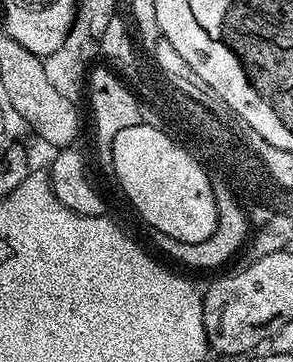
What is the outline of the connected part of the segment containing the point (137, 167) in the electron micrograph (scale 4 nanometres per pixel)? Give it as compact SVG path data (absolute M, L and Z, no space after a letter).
M128 125L128 129L120 129L120 133L116 133L116 137L112 141L108 152L108 158L114 162L114 175L118 178L118 183L122 186L122 191L126 194L126 199L132 206L138 210L138 215L150 227L155 227L162 235L170 235L169 237L175 243L199 243L208 237L212 237L212 233L216 229L216 198L210 199L210 188L206 187L206 175L202 175L202 171L198 171L198 167L194 167L194 163L190 163L190 159L186 159L187 148L173 134L169 134L160 128L154 128L152 125Z

